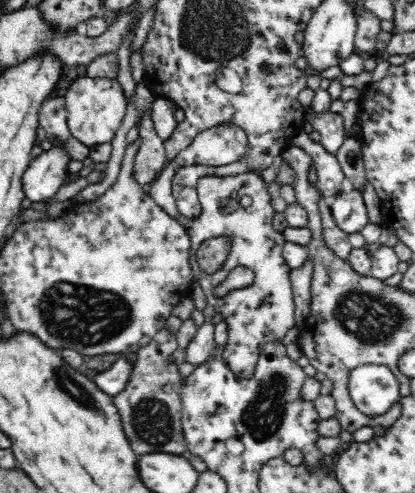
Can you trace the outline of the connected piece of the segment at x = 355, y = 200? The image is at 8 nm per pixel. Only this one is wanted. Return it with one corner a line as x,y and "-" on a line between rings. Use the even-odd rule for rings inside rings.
362,190
340,191
330,206
338,227
347,234
358,233
369,222

